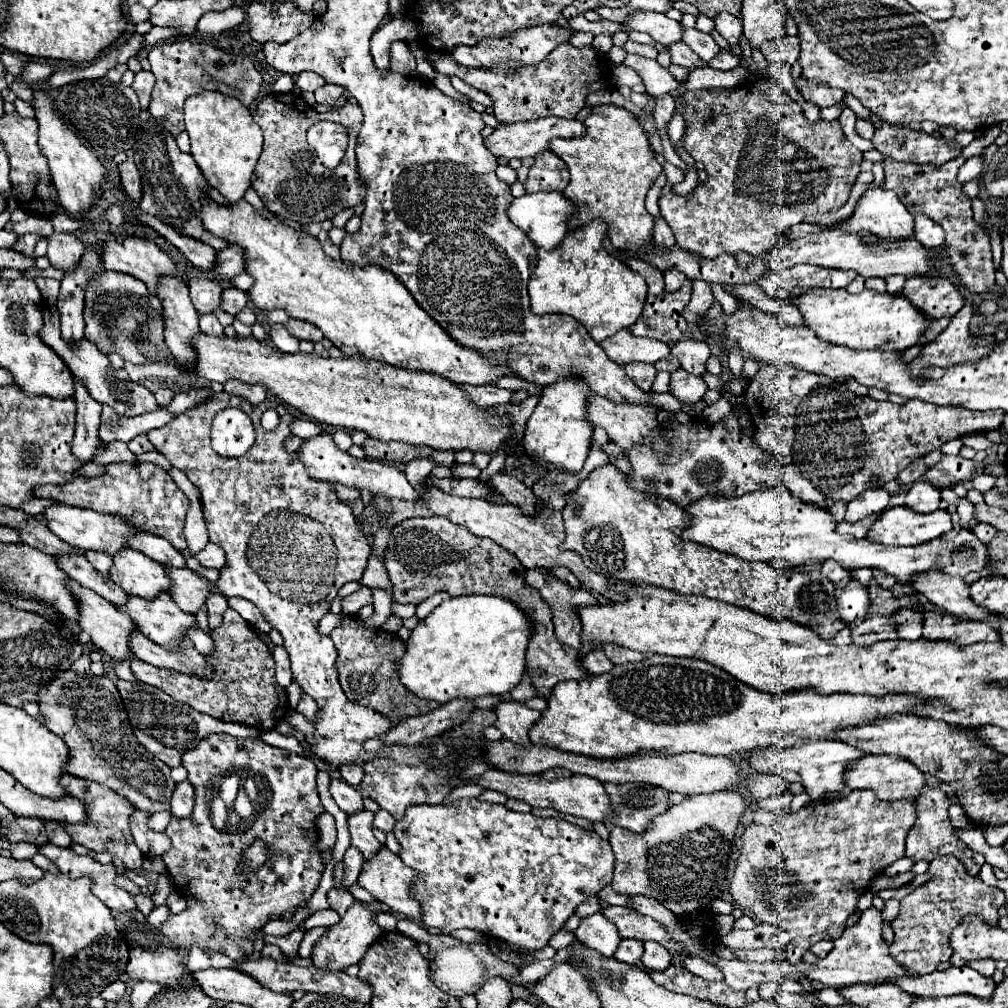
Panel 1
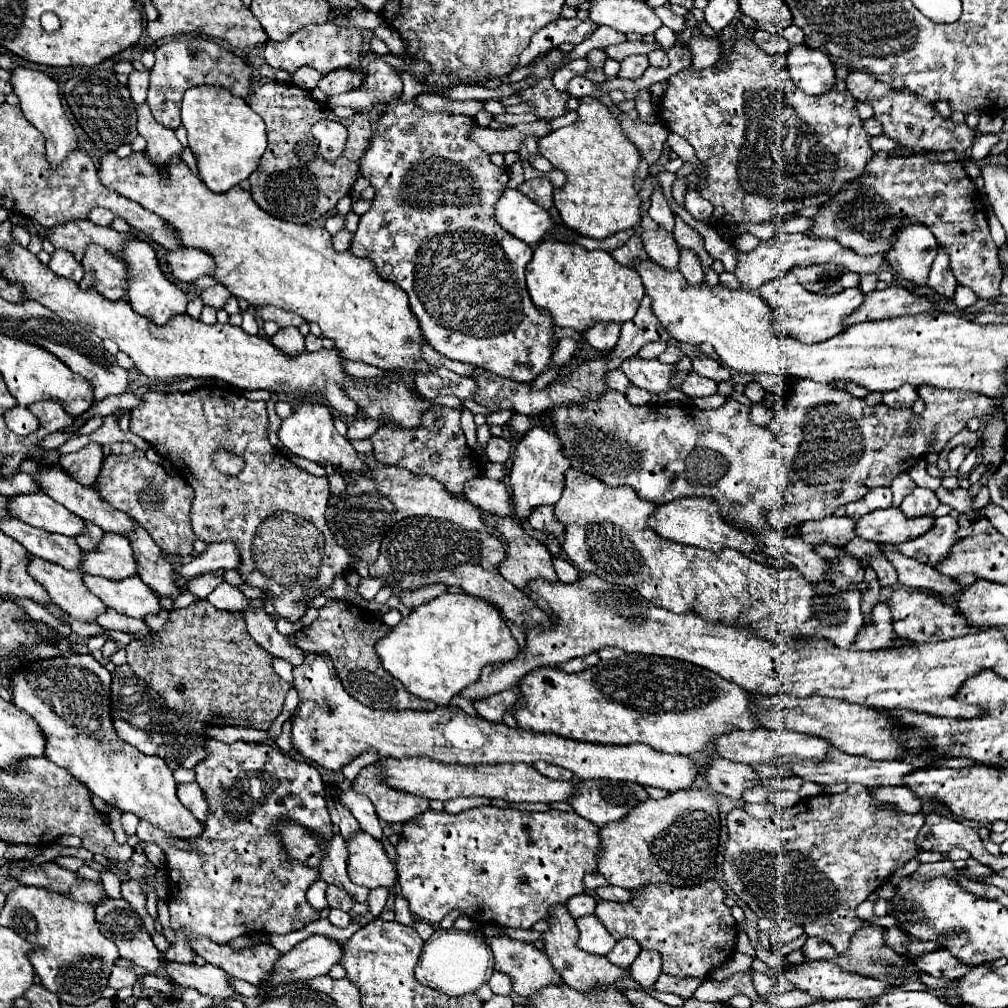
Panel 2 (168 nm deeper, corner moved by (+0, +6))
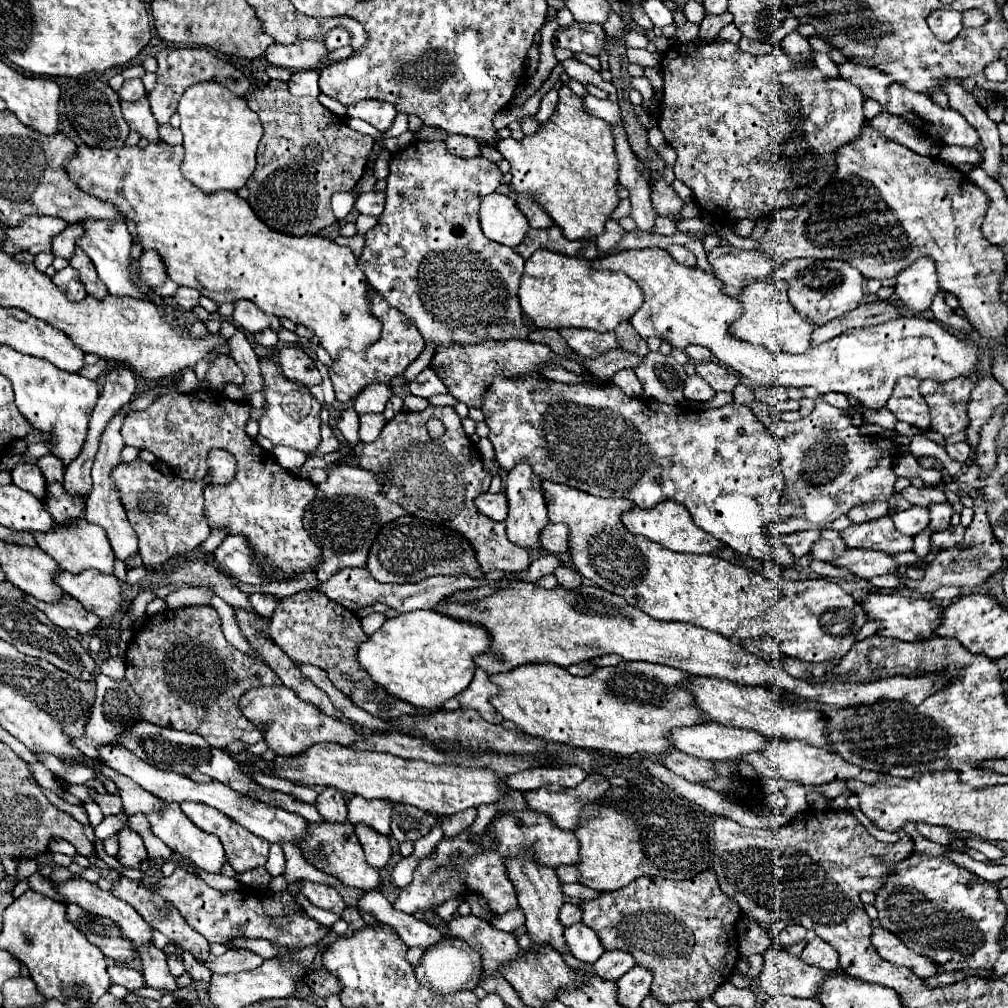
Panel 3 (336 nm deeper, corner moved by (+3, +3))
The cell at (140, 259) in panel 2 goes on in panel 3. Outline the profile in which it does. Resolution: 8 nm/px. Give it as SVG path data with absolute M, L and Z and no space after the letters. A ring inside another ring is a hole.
M86 218L80 224L84 224L84 236L76 240L76 246L80 246L90 260L96 266L96 272L100 280L108 286L108 292L114 296L132 296L132 298L146 298L140 288L134 284L136 278L130 272L130 248L132 248L132 236L126 228L124 220L92 220Z

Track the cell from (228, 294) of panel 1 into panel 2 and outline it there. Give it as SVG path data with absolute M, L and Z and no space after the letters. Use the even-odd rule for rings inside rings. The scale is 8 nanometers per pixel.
M215 285L215 287L209 287L201 293L201 299L205 305L211 305L215 309L223 309L223 305L231 299L231 293L223 287L223 285Z

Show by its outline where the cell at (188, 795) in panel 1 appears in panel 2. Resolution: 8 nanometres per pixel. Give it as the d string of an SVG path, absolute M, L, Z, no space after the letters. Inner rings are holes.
M179 783L177 785L177 795L179 795L179 801L203 823L207 819L207 801L205 801L205 795L201 793L199 785L197 783Z

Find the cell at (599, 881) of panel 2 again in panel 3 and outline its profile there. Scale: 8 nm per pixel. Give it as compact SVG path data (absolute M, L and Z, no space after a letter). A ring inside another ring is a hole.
M560 866L556 868L560 882L578 882L578 870L574 866Z

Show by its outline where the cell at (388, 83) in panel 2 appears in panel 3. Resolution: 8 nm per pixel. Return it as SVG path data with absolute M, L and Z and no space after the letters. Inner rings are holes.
M362 100L362 102L358 102L358 104L348 108L348 116L366 120L368 124L372 124L380 132L388 132L392 122L394 122L394 118L396 118L396 110L388 102Z

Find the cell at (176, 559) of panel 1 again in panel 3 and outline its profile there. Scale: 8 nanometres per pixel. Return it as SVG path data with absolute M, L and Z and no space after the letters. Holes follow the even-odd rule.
M28 462L16 464L12 468L10 476L12 476L12 484L16 484L18 488L32 492L36 498L44 498L46 482L44 482L40 468L36 468L36 464L28 464Z

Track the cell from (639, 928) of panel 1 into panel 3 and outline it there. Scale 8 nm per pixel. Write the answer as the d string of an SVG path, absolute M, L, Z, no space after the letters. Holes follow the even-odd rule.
M710 870L708 872L702 872L702 874L696 874L694 878L688 878L688 880L680 880L680 882L678 880L664 880L664 878L648 878L648 876L642 876L642 878L634 880L632 884L624 886L622 890L602 892L596 900L584 900L584 902L580 902L580 908L582 908L582 922L598 934L598 938L600 938L600 942L602 942L602 946L604 946L606 952L608 950L624 950L624 952L628 952L628 954L634 956L634 960L636 960L638 966L642 966L642 968L646 968L646 970L652 972L654 980L652 980L652 992L650 994L660 1004L674 1004L674 1002L680 1002L680 1000L698 1000L700 1002L704 998L710 998L724 982L730 980L730 976L734 974L736 964L740 960L740 952L738 952L738 930L736 930L736 922L738 922L738 916L740 916L740 906L720 890L720 886L716 882L716 874L710 872Z

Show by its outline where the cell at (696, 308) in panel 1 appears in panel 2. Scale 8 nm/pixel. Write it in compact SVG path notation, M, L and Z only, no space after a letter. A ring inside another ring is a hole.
M681 249L681 259L679 259L679 271L687 279L689 285L699 285L703 283L703 269L699 263L699 257L691 249Z

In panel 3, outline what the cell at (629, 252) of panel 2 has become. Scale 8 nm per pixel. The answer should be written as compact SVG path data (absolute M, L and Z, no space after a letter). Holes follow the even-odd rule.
M608 220L604 234L596 238L596 246L598 246L600 254L606 254L610 248L614 248L614 246L620 242L622 236L624 236L622 226L620 226L618 222L614 222L614 220Z

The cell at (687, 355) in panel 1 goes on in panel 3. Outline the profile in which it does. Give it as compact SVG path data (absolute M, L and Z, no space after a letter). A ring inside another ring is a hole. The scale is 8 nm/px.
M702 362L696 364L696 374L706 380L714 392L732 392L736 388L736 384L740 382L740 378L730 372L728 368L722 368L716 362Z

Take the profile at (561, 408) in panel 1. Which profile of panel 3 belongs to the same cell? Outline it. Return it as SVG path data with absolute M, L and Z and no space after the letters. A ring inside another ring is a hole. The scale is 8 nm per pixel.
M520 462L506 478L506 496L508 496L508 518L506 518L506 536L516 546L522 546L526 550L542 550L540 544L540 532L548 524L546 516L546 502L542 496L542 480L532 474L530 466L526 462Z

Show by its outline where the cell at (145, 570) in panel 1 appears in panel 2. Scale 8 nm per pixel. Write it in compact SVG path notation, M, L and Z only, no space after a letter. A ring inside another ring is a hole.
M105 533L99 547L91 553L85 553L83 569L89 575L121 581L133 577L139 571L139 563L135 561L135 553L127 537Z

